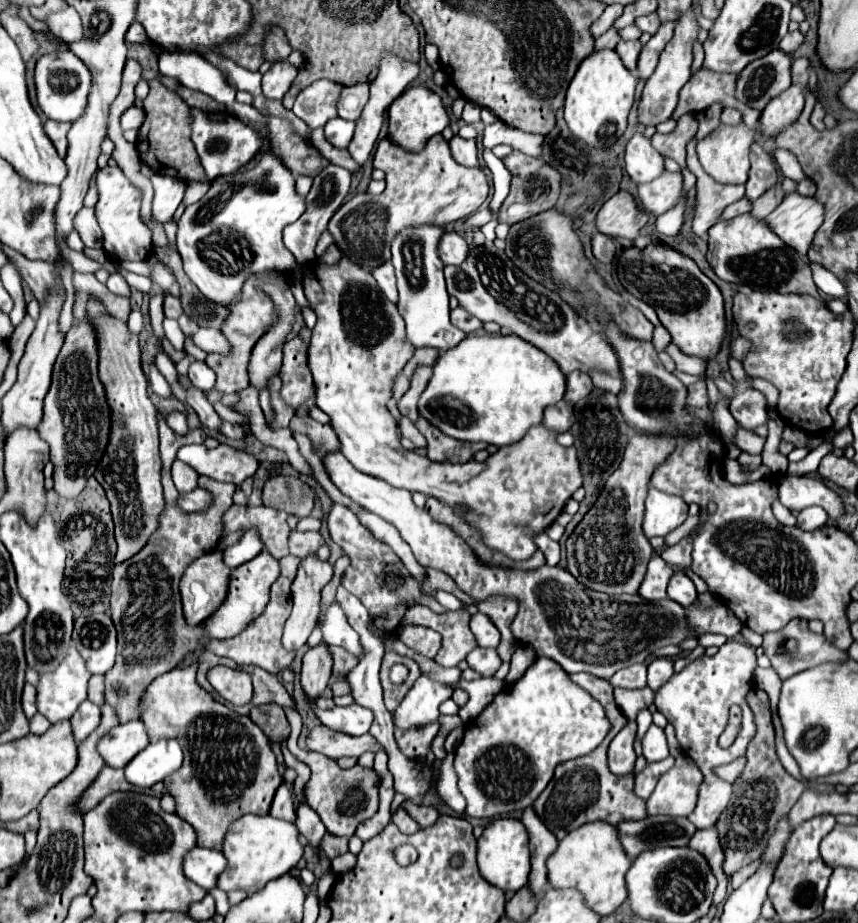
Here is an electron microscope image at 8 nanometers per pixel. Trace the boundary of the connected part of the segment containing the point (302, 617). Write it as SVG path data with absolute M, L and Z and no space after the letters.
M316 554L302 560L292 582L292 614L284 626L282 644L286 644L286 650L298 650L308 640L320 614L320 592L332 580L332 574L332 566L320 562Z

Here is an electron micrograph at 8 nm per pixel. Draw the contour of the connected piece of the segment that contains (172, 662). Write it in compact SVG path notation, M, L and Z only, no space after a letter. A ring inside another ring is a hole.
M158 412L158 430L160 430L160 458L162 458L162 486L166 508L158 518L158 528L148 540L148 544L134 554L132 558L120 562L112 570L112 598L110 598L110 612L112 622L118 632L118 654L114 668L106 674L106 702L114 708L120 722L140 720L138 706L140 698L144 696L148 684L168 672L174 670L186 654L198 650L198 644L204 638L204 624L190 626L182 614L182 602L178 592L178 582L182 570L198 556L214 550L224 530L222 516L232 506L232 494L236 490L234 484L218 482L212 478L200 475L198 486L212 492L214 502L206 512L188 514L178 508L178 492L170 476L170 464L176 458L178 446L184 444L204 444L208 438L206 432L193 430L182 435L176 434L168 428L162 414Z

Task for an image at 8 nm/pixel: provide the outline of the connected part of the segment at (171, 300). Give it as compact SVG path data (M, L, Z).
M166 294L164 296L164 314L166 314L166 318L178 318L182 314L180 298L176 298L172 294Z

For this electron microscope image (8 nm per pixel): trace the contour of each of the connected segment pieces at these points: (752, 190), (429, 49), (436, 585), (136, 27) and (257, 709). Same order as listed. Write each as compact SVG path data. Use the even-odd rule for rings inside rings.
M758 142L750 146L750 164L752 166L750 166L748 182L746 182L746 196L754 202L770 186L778 182L778 172L776 172L776 164L772 162L770 154Z
M427 43L424 48L424 55L427 63L434 71L441 69L441 64L439 61L439 51L435 45Z
M426 568L426 578L422 584L422 590L428 596L434 596L438 590L444 590L444 592L454 594L464 606L474 604L472 598L468 598L468 594L462 594L462 590L458 590L458 586L454 586L454 580L450 576L433 568Z
M134 22L130 26L130 30L126 32L126 42L148 42L146 32L144 32L144 26L140 22Z
M264 704L264 706L254 706L250 710L250 720L272 740L272 742L282 742L290 736L290 724L286 720L286 714L282 706L278 704Z

